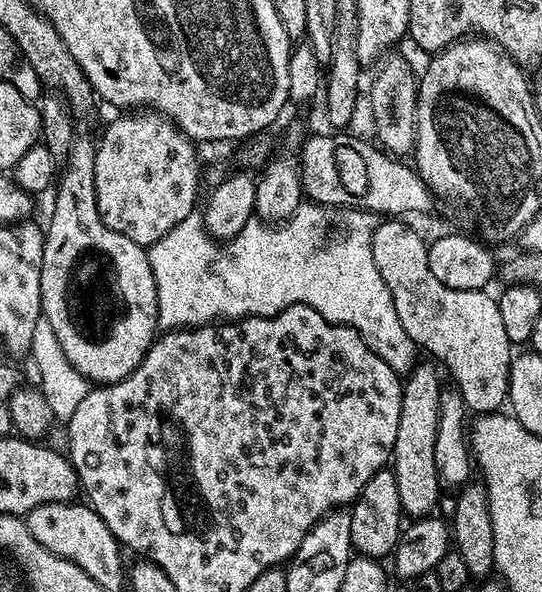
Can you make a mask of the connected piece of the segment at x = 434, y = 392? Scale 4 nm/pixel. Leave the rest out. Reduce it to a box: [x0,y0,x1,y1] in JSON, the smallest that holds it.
[390,361,442,520]

